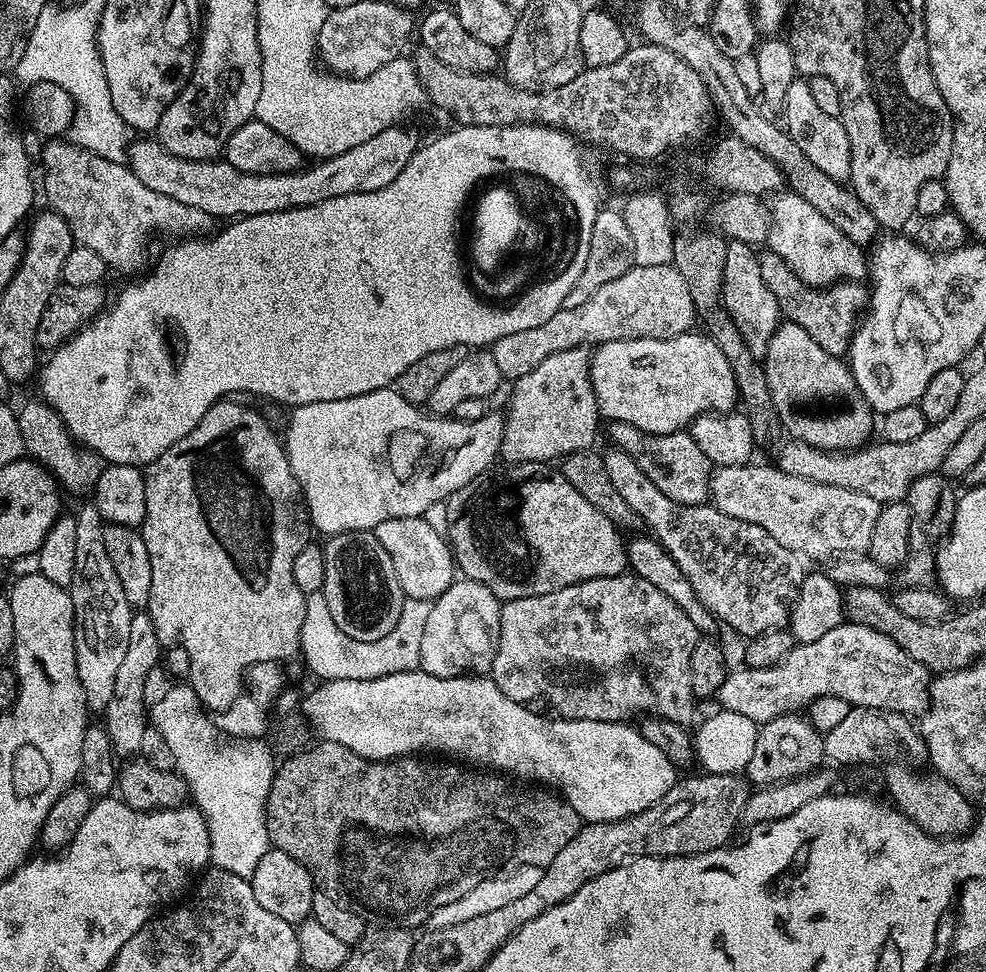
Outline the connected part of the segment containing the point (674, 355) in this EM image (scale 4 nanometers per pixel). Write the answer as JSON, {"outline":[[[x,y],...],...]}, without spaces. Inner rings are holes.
{"outline":[[[691,331],[665,340],[608,340],[599,345],[591,353],[588,373],[601,417],[657,436],[687,429],[700,416],[733,411],[738,391],[730,362],[711,338],[696,335]]]}

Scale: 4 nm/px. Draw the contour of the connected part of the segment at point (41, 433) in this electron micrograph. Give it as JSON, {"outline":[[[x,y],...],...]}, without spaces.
{"outline":[[[43,402],[28,404],[24,409],[19,409],[18,419],[24,439],[24,451],[31,459],[43,464],[65,489],[68,487],[72,492],[80,492],[83,488],[93,487],[94,481],[100,477],[102,471],[100,457],[95,454],[89,455],[83,447],[77,445],[64,427],[64,421],[53,408],[49,408]]]}

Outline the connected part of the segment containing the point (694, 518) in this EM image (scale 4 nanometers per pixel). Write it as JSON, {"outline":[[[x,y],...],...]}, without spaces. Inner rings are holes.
{"outline":[[[615,446],[609,449],[604,460],[596,450],[571,452],[559,465],[559,475],[564,476],[566,482],[570,482],[570,486],[574,486],[574,490],[578,490],[578,494],[582,494],[586,502],[590,502],[590,506],[606,514],[606,518],[610,518],[610,522],[625,533],[639,533],[645,520],[649,528],[647,531],[668,551],[670,558],[678,562],[682,574],[686,574],[690,586],[694,586],[698,598],[716,615],[717,621],[724,623],[725,620],[734,631],[741,632],[744,638],[783,629],[788,623],[788,613],[796,601],[800,583],[806,575],[806,568],[800,565],[801,557],[786,550],[786,546],[774,542],[774,538],[770,538],[770,534],[766,534],[762,526],[751,524],[742,518],[730,518],[730,514],[722,514],[707,503],[674,503],[666,498],[666,494],[662,494],[662,490],[658,490],[658,486],[654,486],[654,482],[650,482],[650,478],[646,478],[646,474],[637,466],[636,459],[629,452],[623,452]]]}

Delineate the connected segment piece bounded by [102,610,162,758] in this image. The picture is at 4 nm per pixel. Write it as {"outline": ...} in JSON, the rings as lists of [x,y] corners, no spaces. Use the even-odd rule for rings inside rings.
{"outline":[[[137,611],[130,622],[130,642],[126,646],[126,654],[114,678],[114,694],[110,694],[110,702],[102,713],[102,722],[110,734],[112,751],[117,757],[132,758],[140,751],[142,734],[146,734],[150,727],[150,705],[142,698],[144,684],[150,670],[158,667],[161,660],[162,645],[158,634],[154,634],[154,622],[147,611]]]}

